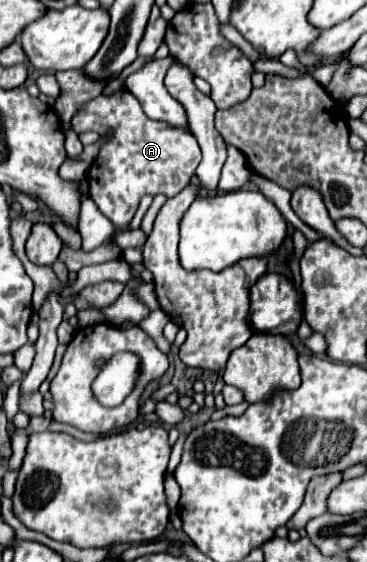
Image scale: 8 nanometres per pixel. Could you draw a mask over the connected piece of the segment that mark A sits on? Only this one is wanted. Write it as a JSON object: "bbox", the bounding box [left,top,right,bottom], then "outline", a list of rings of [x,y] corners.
{"bbox":[72,88,200,244],"outline":[[[120,88],[110,96],[100,94],[100,96],[92,98],[90,102],[82,104],[72,118],[72,128],[74,128],[74,132],[92,130],[92,132],[98,132],[102,136],[108,134],[106,142],[100,146],[98,156],[92,162],[92,166],[88,168],[88,174],[86,174],[90,198],[96,202],[98,210],[116,226],[116,232],[112,234],[108,244],[116,244],[114,236],[128,230],[128,224],[134,218],[138,202],[144,194],[152,194],[152,196],[166,194],[168,198],[172,198],[184,186],[190,184],[190,180],[194,176],[194,170],[200,162],[200,146],[198,146],[194,134],[184,132],[184,130],[174,130],[172,126],[166,126],[166,122],[146,118],[146,114],[142,114],[142,106],[138,106],[138,100],[126,88]]]}

